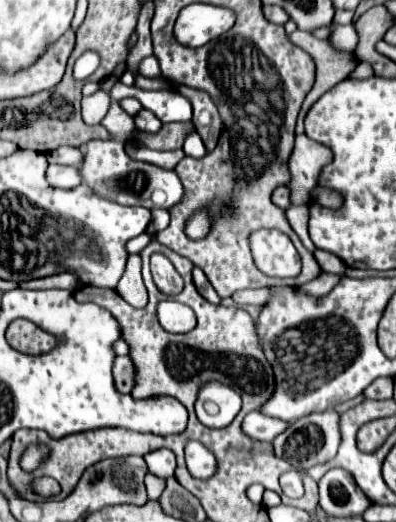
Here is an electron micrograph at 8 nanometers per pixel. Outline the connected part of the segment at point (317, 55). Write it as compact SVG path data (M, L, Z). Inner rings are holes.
M295 29L291 35L287 35L297 47L301 47L303 51L307 51L313 59L315 59L315 67L317 67L317 77L315 77L315 85L313 89L307 93L299 119L295 126L297 135L304 134L304 119L307 111L311 109L311 105L329 89L333 89L339 81L347 79L349 73L359 65L357 57L351 51L337 51L333 47L331 41L321 41L305 31Z

